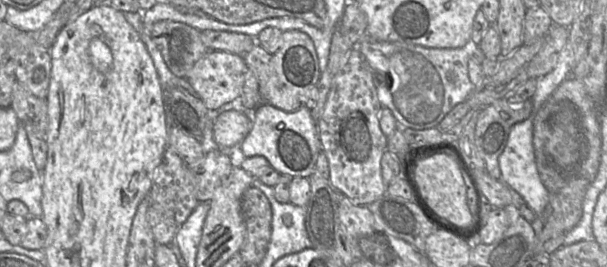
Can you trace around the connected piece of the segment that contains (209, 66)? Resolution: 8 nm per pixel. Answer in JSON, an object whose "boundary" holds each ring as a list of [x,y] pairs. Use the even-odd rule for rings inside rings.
{"boundary":[[[208,51],[186,79],[207,109],[215,111],[240,97],[247,71],[243,57],[226,51]]]}

